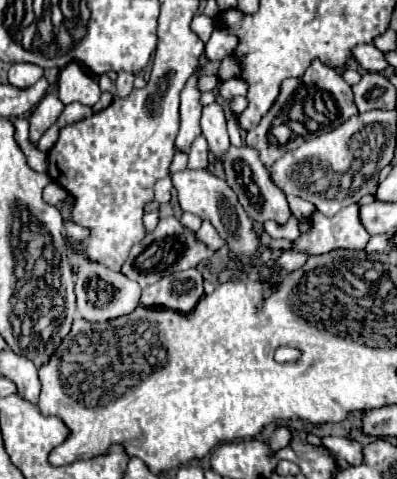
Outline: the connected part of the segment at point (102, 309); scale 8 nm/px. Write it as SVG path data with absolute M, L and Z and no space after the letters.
M73 253L73 267L79 267L79 275L75 281L75 295L77 295L77 311L87 321L103 323L107 319L115 319L119 315L131 313L139 305L141 287L117 271L107 271L107 267L99 263L87 263L81 253Z

